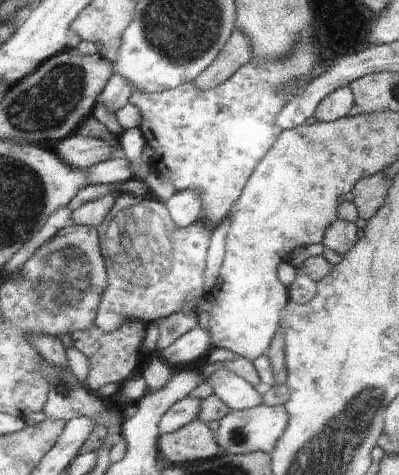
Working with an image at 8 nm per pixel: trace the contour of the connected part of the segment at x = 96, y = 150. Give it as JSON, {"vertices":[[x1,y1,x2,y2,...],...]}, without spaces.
{"vertices":[[76,132,66,136,58,143,56,153,67,164,81,170,87,170,113,157,113,149,106,140,87,138]]}

